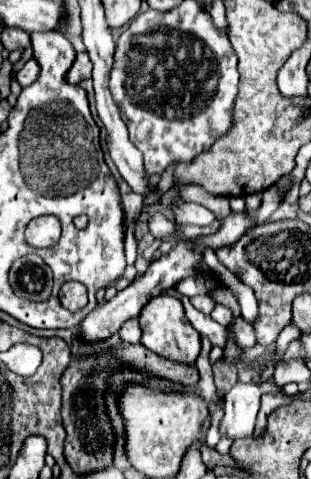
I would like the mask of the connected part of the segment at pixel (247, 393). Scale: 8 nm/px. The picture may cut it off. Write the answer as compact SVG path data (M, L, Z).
M272 379L263 384L238 383L224 396L224 418L220 420L220 434L232 440L254 434L256 414L260 408L260 396L275 394L282 389Z

